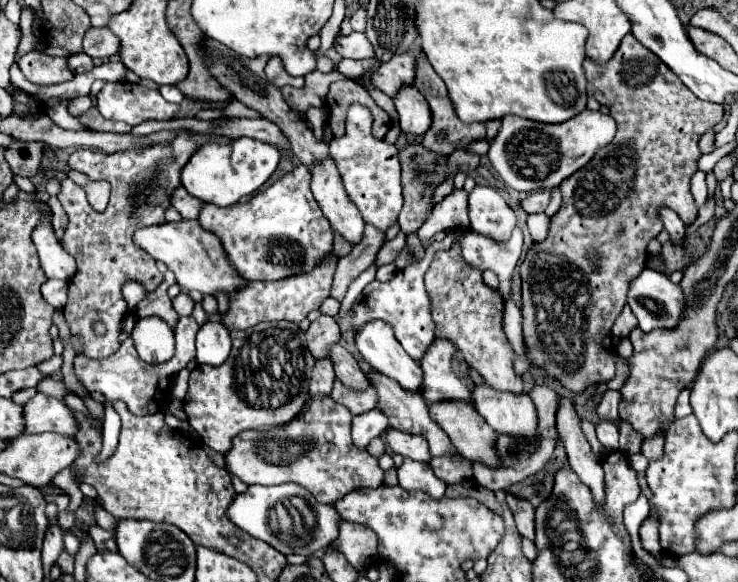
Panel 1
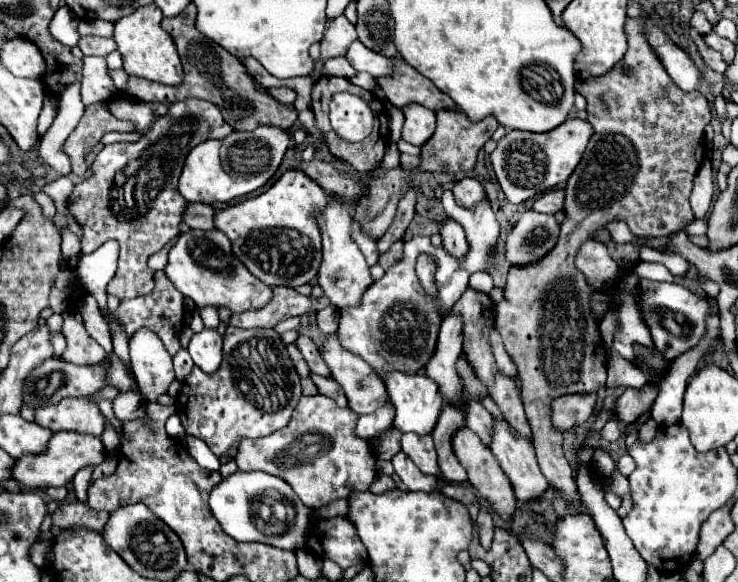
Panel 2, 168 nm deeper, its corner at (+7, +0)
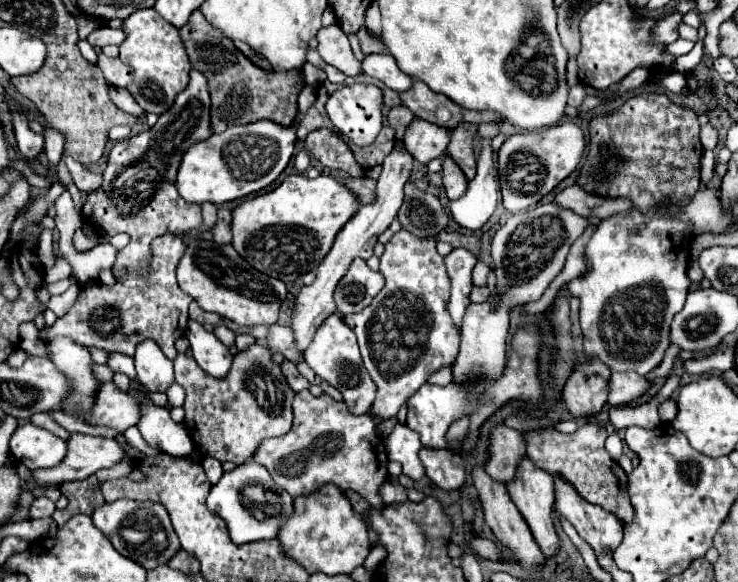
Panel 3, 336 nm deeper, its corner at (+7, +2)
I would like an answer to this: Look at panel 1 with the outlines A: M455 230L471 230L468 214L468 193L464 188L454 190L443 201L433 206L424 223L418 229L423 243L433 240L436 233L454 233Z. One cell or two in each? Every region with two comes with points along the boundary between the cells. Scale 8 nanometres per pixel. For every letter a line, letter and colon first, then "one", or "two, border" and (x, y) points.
A: one

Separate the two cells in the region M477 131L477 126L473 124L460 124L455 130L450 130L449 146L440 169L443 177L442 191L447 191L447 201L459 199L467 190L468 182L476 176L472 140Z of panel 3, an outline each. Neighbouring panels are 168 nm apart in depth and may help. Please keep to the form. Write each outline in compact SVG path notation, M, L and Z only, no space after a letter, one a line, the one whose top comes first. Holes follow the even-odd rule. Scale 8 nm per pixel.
M460 124L450 130L450 142L446 154L459 165L468 182L476 176L476 157L473 154L472 140L478 133L473 124Z
M447 154L442 158L442 169L440 169L443 180L442 191L447 191L447 201L459 199L467 190L468 181L462 169Z

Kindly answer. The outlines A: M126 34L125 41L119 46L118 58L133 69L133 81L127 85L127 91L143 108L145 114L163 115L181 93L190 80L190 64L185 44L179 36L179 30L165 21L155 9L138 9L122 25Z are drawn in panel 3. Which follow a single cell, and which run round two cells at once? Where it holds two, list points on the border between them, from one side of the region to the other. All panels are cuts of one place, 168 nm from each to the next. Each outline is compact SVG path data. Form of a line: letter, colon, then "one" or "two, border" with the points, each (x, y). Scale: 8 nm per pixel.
A: one

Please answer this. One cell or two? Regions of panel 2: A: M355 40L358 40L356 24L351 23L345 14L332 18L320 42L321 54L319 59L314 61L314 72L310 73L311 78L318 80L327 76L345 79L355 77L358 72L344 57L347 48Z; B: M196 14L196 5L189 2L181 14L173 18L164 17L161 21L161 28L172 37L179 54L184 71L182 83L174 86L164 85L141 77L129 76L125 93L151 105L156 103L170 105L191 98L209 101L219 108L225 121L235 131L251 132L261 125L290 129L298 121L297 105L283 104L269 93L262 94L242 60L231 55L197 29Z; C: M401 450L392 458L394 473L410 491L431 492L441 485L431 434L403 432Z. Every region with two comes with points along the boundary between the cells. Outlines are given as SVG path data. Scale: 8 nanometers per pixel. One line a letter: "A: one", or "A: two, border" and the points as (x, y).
A: two, border (343, 56), (341, 54), (331, 56), (323, 64), (323, 68), (320, 71), (314, 72)
B: one
C: two, border (400, 451), (426, 474), (438, 476)

